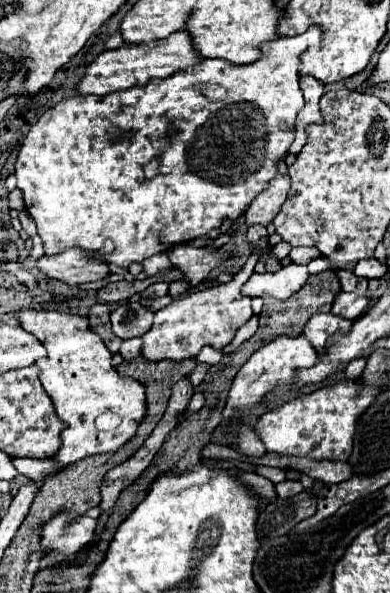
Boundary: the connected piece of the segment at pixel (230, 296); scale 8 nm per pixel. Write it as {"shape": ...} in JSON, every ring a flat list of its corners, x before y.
{"shape":[[265,236,250,254,242,270,234,275,232,282,208,286,208,288,196,290,196,292,188,292,186,296,174,298,172,304,158,310,154,314,152,328,142,336,142,340,144,340,142,358,150,360,150,362,160,362,160,360,182,362,186,358,196,358,204,346,212,346,214,350,222,350,224,346,228,346,234,340,236,330,252,318,250,298,242,296,240,288,253,274,260,252,267,244,268,236]]}

